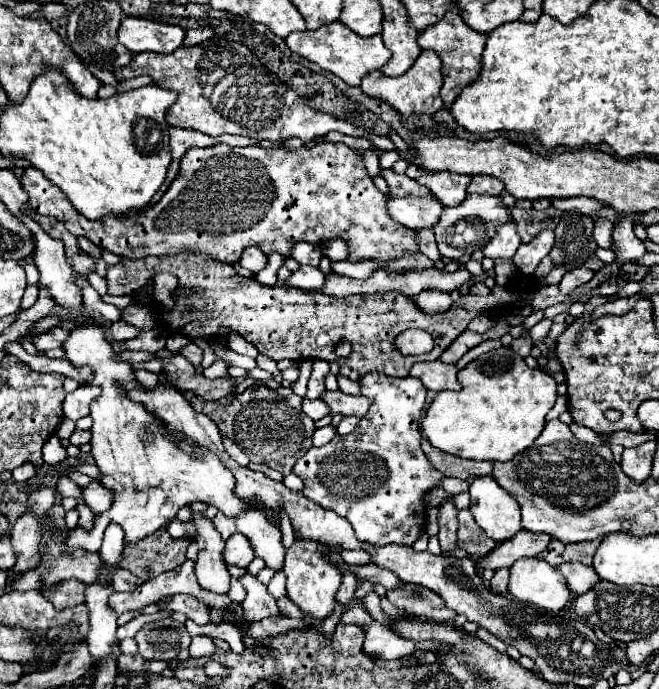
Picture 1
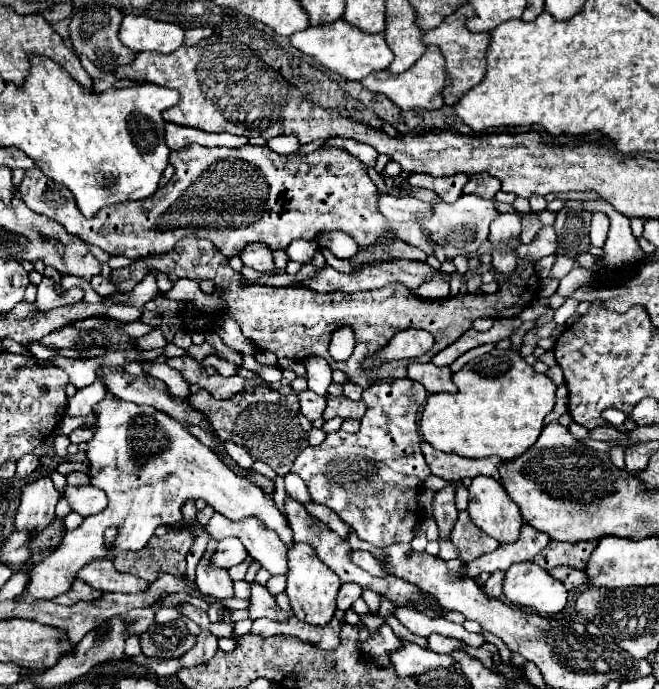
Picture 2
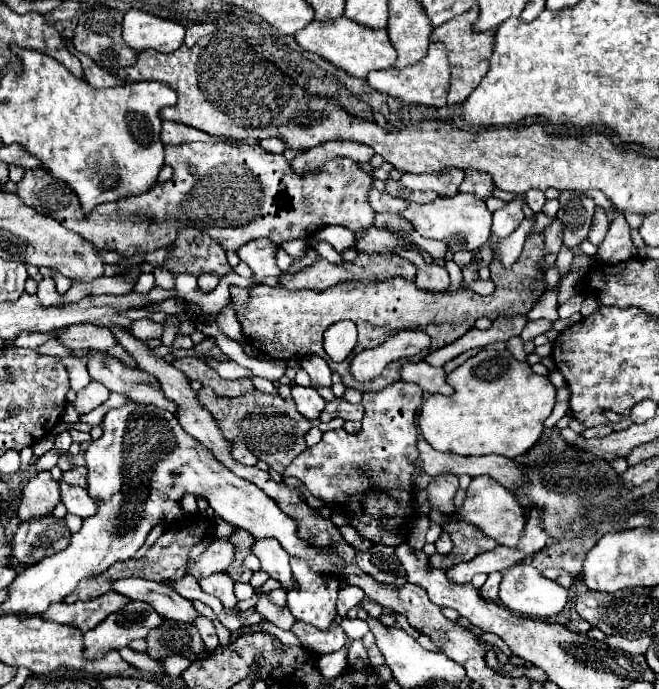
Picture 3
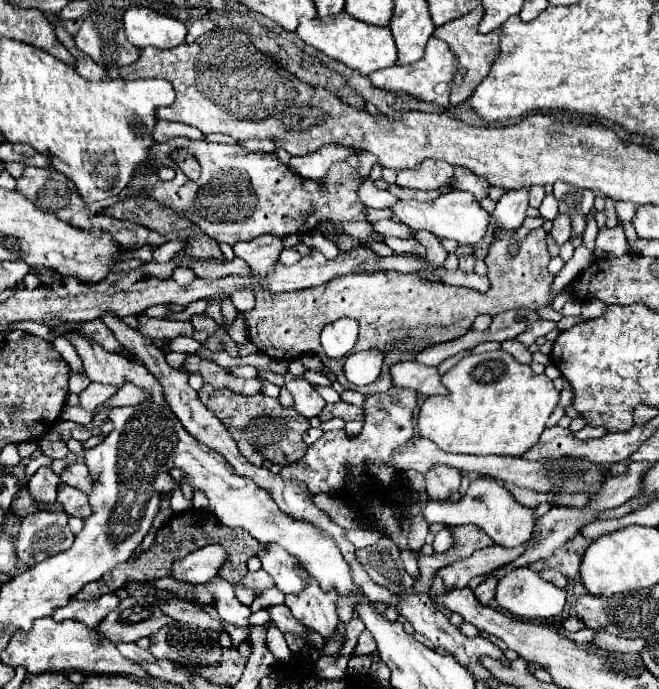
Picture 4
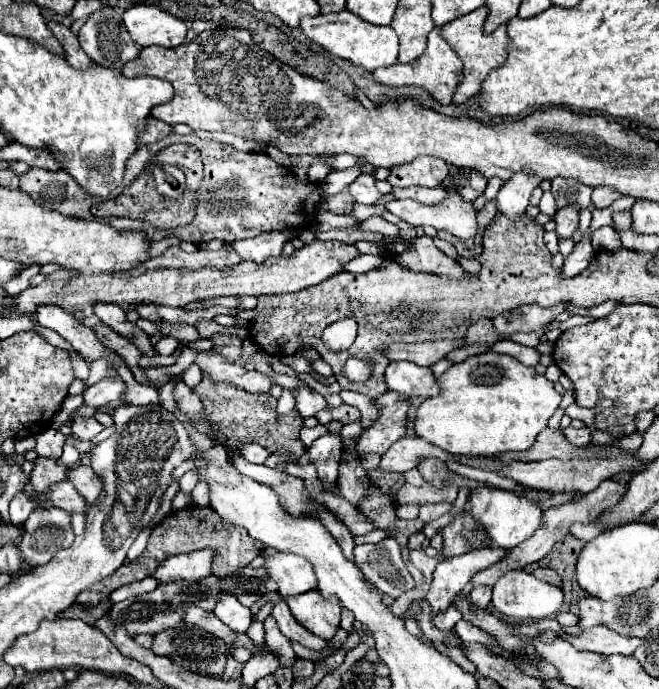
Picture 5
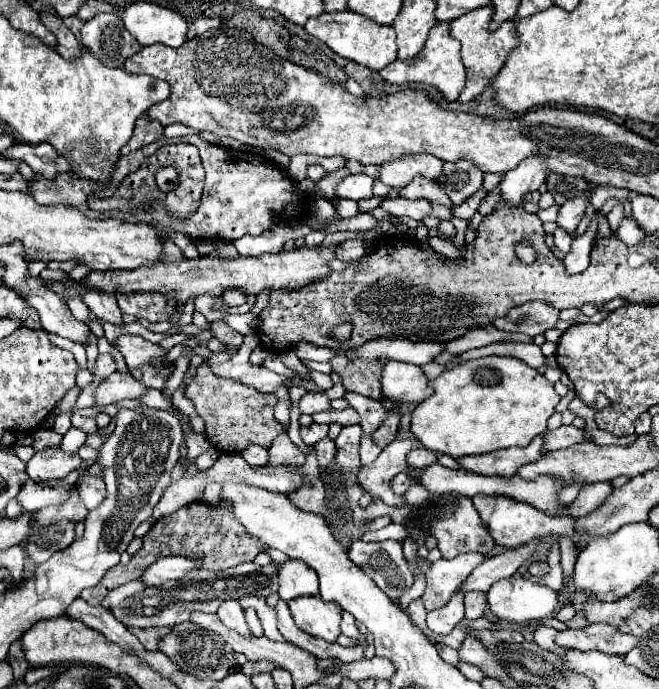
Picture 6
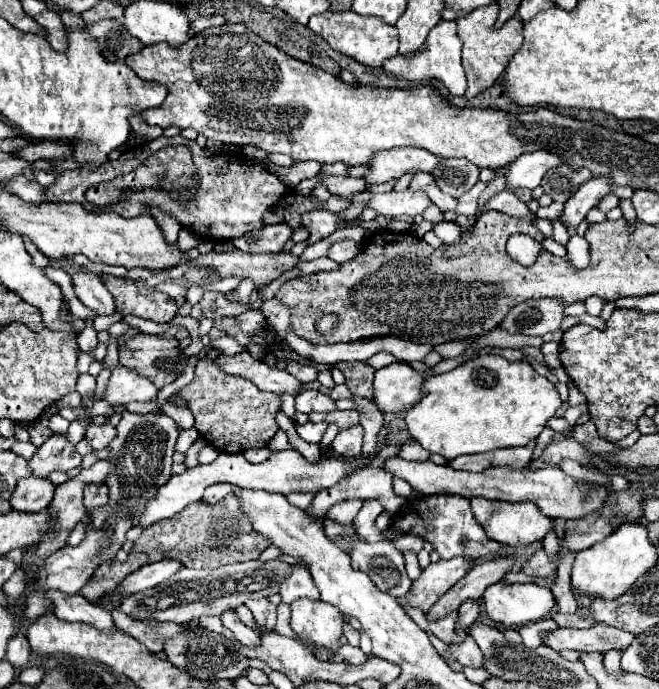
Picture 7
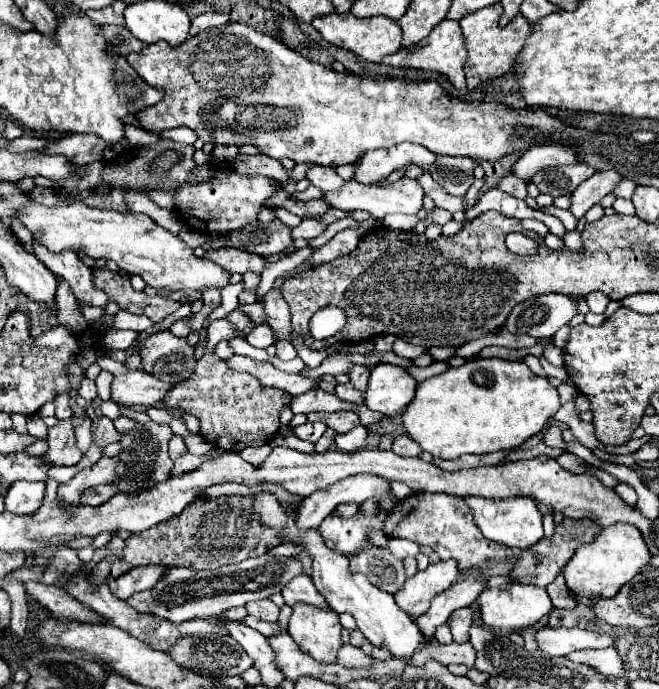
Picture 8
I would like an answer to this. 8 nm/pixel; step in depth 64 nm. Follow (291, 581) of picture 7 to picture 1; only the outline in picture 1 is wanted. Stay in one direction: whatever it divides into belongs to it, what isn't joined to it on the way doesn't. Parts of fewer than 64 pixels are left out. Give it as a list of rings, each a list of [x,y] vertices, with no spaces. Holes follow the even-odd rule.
[[[248,508],[248,512],[240,512],[240,516],[234,518],[218,512],[212,522],[224,540],[228,540],[228,536],[232,536],[234,532],[242,532],[246,538],[250,538],[256,556],[260,556],[268,568],[272,568],[274,572],[282,570],[286,554],[282,546],[282,532],[278,526],[268,522],[262,512]]]

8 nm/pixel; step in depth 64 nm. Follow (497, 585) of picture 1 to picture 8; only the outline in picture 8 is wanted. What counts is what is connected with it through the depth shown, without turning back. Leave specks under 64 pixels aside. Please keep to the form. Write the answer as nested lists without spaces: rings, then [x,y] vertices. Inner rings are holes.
[[[460,608],[456,612],[452,612],[448,624],[450,624],[450,632],[454,642],[466,642],[468,640],[468,630],[472,626],[472,608]]]

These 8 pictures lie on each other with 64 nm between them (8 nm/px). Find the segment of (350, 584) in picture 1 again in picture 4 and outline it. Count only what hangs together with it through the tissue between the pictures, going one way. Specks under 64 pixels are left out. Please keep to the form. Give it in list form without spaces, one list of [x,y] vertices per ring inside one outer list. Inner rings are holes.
[[[342,596],[338,598],[338,616],[340,616],[340,620],[344,624],[348,624],[352,620],[352,616],[354,616],[354,612],[352,612],[352,600],[344,600]]]

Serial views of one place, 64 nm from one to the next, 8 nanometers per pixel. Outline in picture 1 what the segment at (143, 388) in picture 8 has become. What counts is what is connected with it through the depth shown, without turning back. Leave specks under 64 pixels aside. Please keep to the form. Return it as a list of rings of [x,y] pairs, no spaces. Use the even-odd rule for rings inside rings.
[[[80,386],[76,392],[66,394],[64,404],[62,404],[64,418],[76,422],[76,420],[88,416],[88,406],[90,406],[92,398],[96,398],[96,394],[100,394],[100,388],[96,388],[96,386]]]

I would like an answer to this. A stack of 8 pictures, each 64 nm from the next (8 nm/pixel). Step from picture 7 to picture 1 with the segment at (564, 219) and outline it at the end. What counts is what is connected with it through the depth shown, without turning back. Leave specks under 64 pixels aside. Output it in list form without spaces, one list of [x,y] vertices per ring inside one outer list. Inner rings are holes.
[[[542,230],[532,242],[520,244],[520,248],[516,250],[516,256],[512,258],[512,262],[516,264],[516,268],[524,276],[532,276],[536,266],[538,266],[538,262],[544,256],[548,256],[552,244],[554,244],[554,232],[552,230]]]

